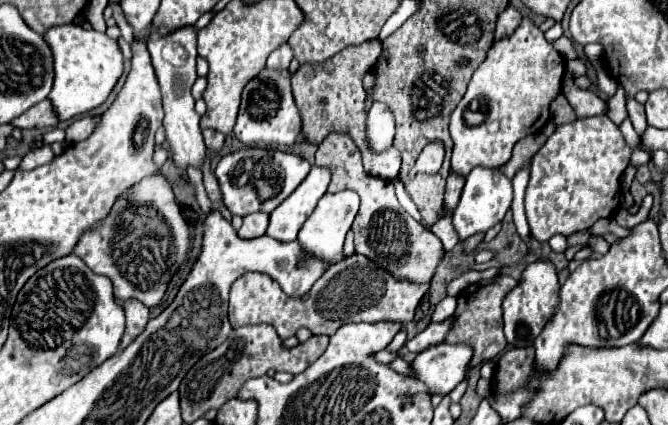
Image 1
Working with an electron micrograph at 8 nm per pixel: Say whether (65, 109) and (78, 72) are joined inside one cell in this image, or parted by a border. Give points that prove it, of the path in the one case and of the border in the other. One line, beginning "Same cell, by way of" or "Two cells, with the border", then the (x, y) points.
Same cell, by way of (70, 91)

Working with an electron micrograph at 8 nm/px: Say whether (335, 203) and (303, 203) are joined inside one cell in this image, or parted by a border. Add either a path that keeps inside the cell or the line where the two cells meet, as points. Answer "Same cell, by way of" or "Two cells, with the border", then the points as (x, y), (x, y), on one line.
Two cells, with the border (296, 241), (301, 226), (311, 216), (319, 200), (328, 193)

